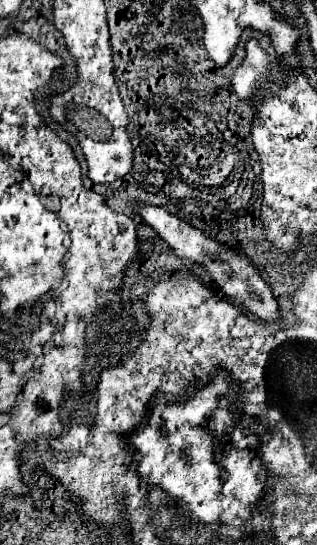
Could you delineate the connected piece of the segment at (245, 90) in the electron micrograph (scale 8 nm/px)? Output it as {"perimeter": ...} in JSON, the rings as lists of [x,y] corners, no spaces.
{"perimeter":[[[257,40],[247,42],[247,56],[233,74],[233,94],[253,98],[263,82],[269,80],[269,56]]]}

